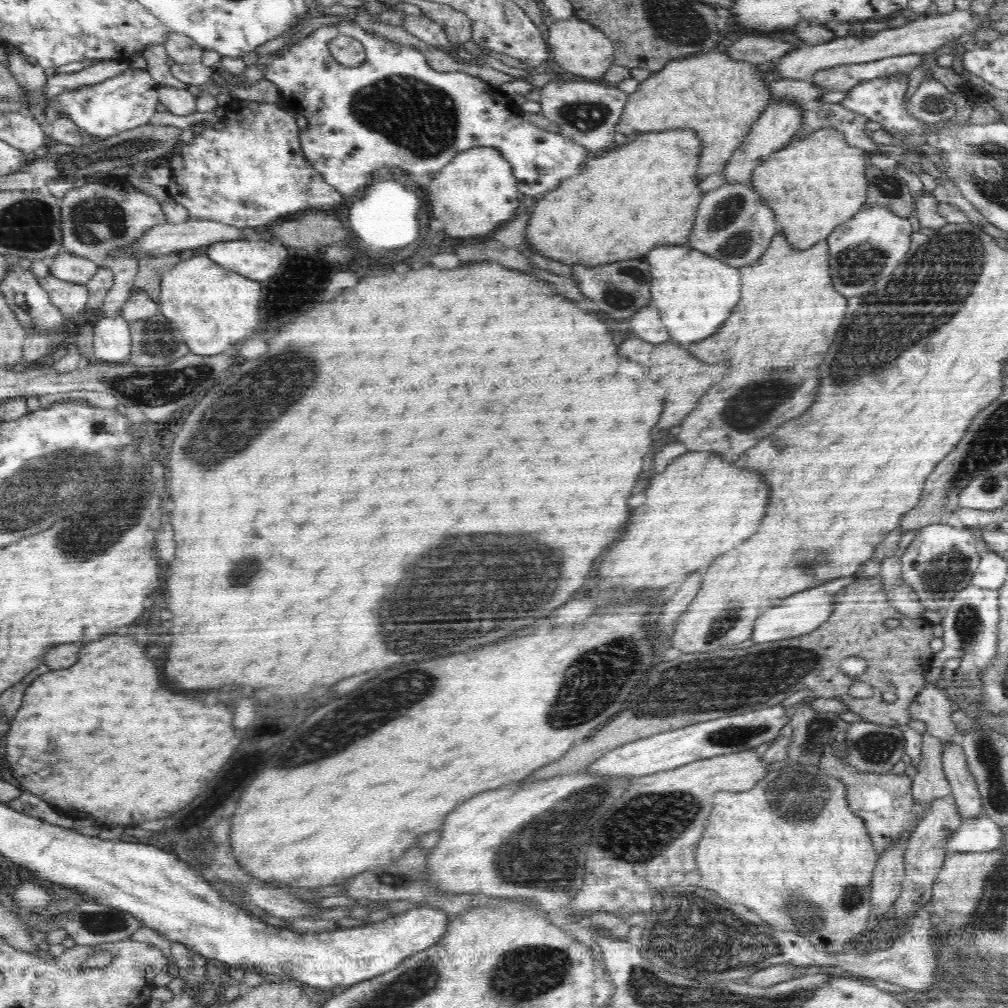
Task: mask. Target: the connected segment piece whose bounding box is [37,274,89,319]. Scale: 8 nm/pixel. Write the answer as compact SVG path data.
M50 274L37 279L40 286L48 292L51 303L66 319L74 317L86 308L89 290L87 285L63 281Z

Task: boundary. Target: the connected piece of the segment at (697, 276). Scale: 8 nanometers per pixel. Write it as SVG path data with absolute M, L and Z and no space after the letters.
M686 244L652 248L643 259L650 265L652 304L658 309L661 321L668 328L670 336L680 344L693 344L712 336L724 324L724 320L730 316L730 312L740 300L739 270L708 256L707 253L689 248Z

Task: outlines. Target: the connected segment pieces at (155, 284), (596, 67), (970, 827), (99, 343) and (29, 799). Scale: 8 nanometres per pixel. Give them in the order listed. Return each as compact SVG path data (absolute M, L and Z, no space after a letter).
M171 252L155 257L140 257L139 271L135 278L134 287L148 293L151 299L159 302L160 285L163 272L180 261L178 252Z
M572 15L570 18L555 21L548 27L548 49L554 54L554 68L577 74L584 79L598 79L613 64L615 51L612 41L604 34L603 29L598 29Z
M983 814L969 818L947 839L945 852L989 852L1004 844L1003 828Z
M121 314L112 318L102 317L93 326L93 330L95 362L128 362L132 347L130 324Z
M23 792L20 797L5 804L14 809L15 812L38 817L40 820L44 820L44 822L54 824L54 826L62 826L62 828L68 829L72 829L74 826L74 820L60 815L57 809L31 792Z

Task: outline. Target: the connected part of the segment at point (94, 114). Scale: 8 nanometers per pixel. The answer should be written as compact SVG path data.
M127 68L118 76L112 76L104 82L82 86L76 90L62 92L54 96L46 108L46 117L52 122L58 115L66 115L87 134L98 139L120 136L121 132L148 125L156 114L159 102L159 84L146 69Z

